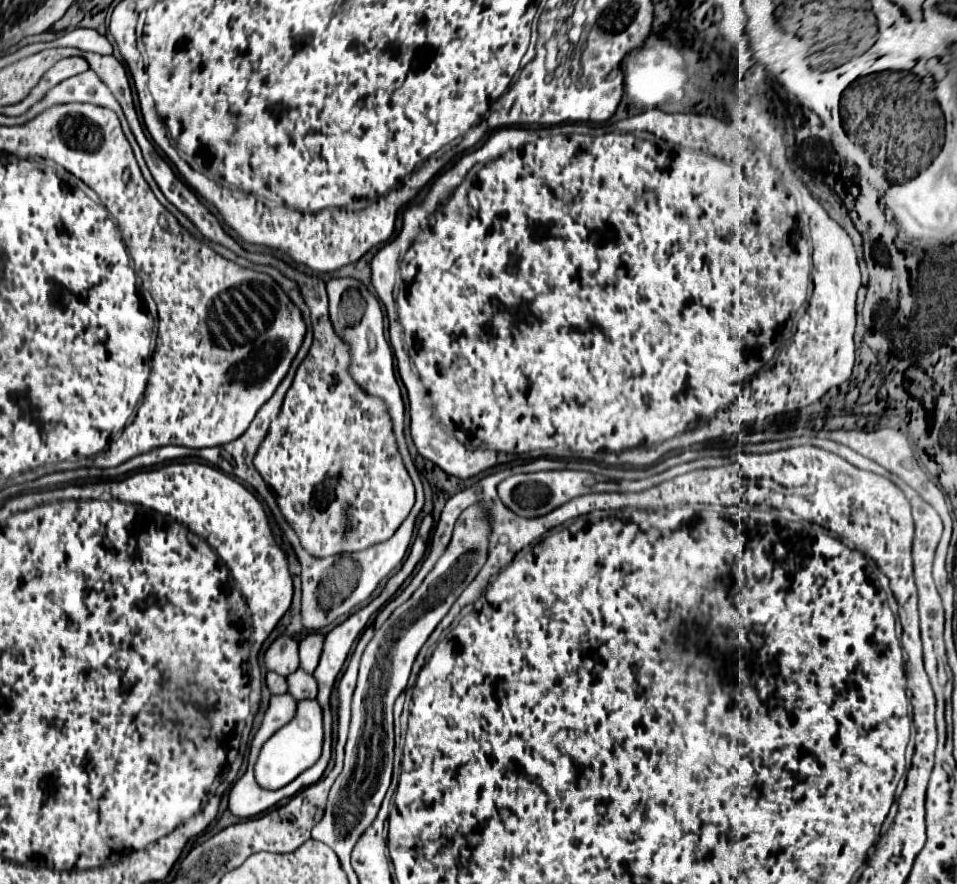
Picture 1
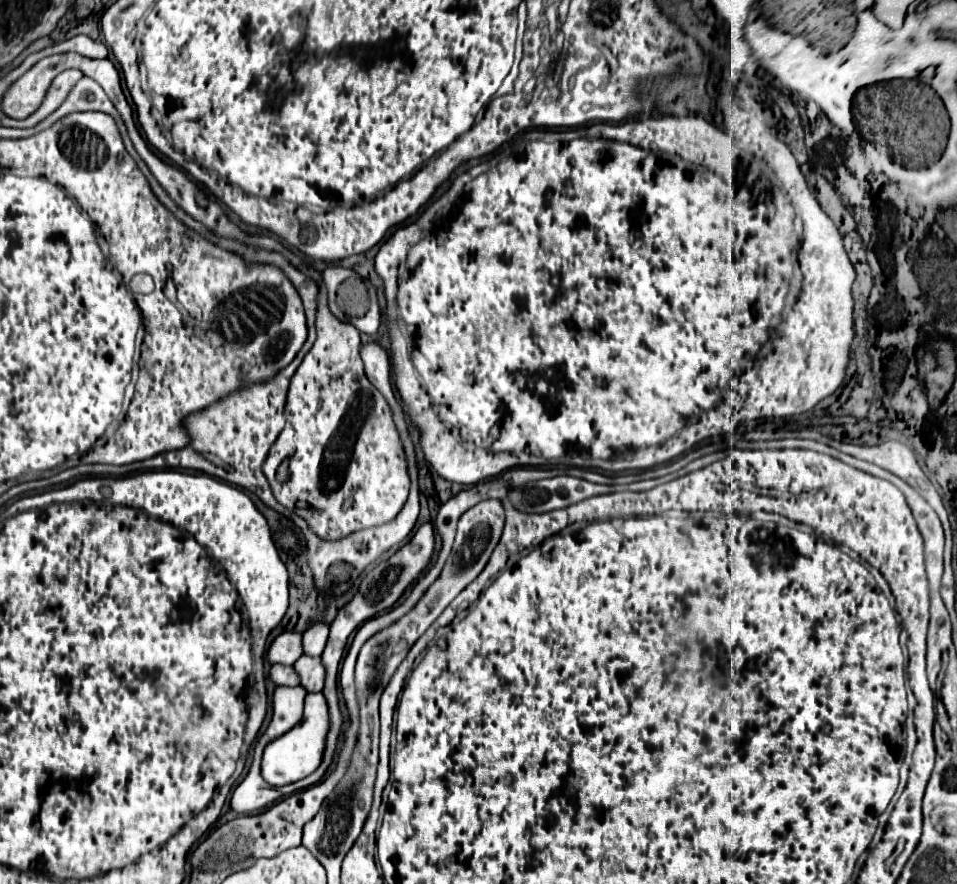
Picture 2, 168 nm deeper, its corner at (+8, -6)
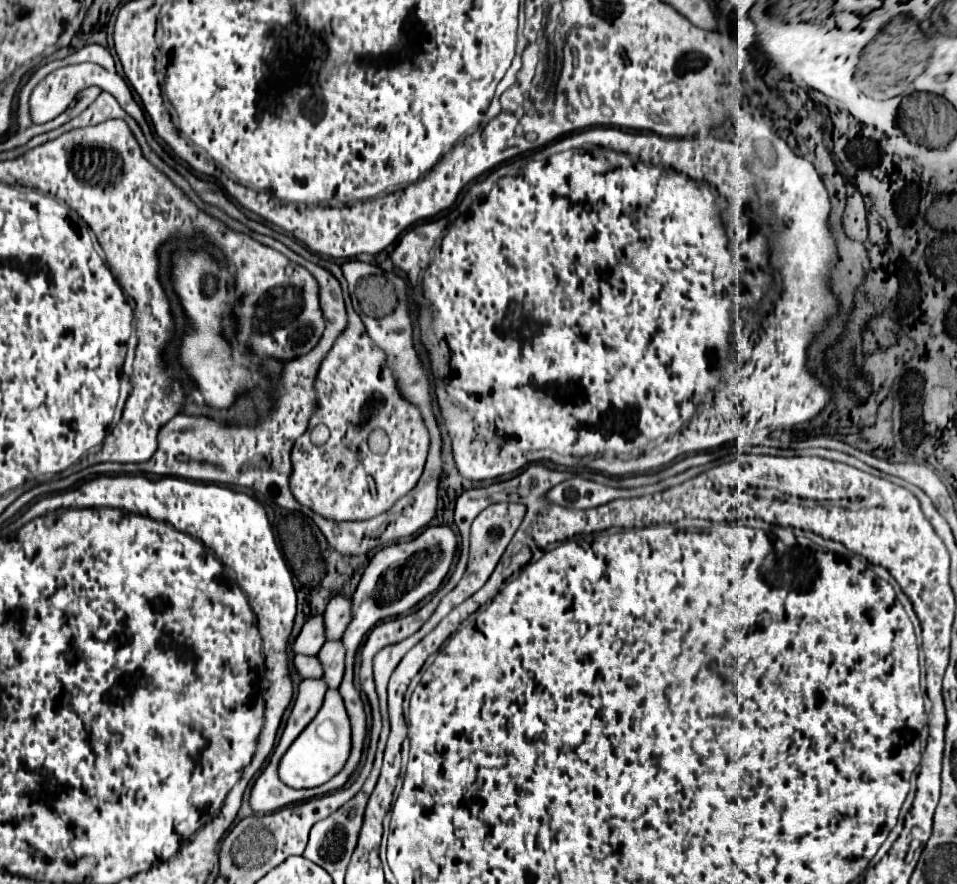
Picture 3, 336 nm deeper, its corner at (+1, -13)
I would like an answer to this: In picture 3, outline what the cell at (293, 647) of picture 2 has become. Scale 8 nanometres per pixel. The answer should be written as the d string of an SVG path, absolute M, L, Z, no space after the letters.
M314 616L310 620L306 620L306 624L302 626L302 632L298 634L298 638L292 644L292 650L296 654L318 654L322 644L326 642L324 636L324 616Z

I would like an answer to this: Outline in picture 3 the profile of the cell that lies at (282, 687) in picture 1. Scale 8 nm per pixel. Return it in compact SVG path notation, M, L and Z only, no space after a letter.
M296 654L296 658L294 658L294 666L296 666L296 670L298 670L298 674L300 674L302 678L320 678L320 676L324 674L318 656Z

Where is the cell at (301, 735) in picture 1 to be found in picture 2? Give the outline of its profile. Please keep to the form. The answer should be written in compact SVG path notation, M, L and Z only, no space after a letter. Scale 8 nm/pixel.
M309 693L305 697L303 719L291 731L273 739L265 747L263 759L261 759L261 777L265 781L269 781L271 787L283 787L283 785L295 783L295 781L307 777L309 773L313 773L317 769L317 765L321 763L327 729L329 729L329 715L327 715L325 697L323 697L323 693Z

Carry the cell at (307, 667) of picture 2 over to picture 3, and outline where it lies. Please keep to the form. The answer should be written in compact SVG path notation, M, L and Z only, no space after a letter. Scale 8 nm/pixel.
M328 640L318 652L318 656L320 656L320 662L324 664L322 678L328 682L328 688L338 688L344 676L344 658L346 658L342 640Z

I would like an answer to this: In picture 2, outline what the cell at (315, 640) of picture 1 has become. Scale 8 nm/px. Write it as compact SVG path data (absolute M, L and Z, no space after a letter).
M315 623L313 627L309 627L303 633L303 653L309 657L321 657L325 649L327 633L329 633L329 625L325 623Z

